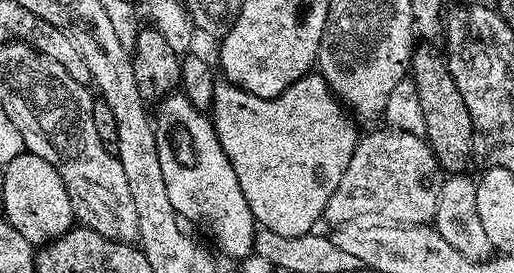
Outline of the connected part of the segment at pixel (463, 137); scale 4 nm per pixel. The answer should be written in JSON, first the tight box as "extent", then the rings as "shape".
{"extent":[410,48,475,174],"shape":[[[416,48],[411,55],[410,76],[419,87],[421,99],[421,115],[425,119],[425,136],[427,144],[435,152],[440,170],[444,174],[462,173],[471,161],[471,152],[475,149],[475,124],[471,122],[469,107],[465,107],[465,99],[461,91],[457,91],[457,83],[449,71],[442,52],[434,53],[434,48]]]}

